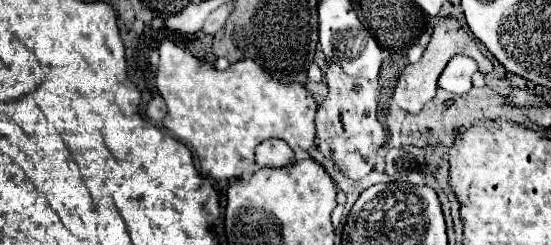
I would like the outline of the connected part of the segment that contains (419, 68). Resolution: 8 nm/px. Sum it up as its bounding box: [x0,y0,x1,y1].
[394,17,494,113]

